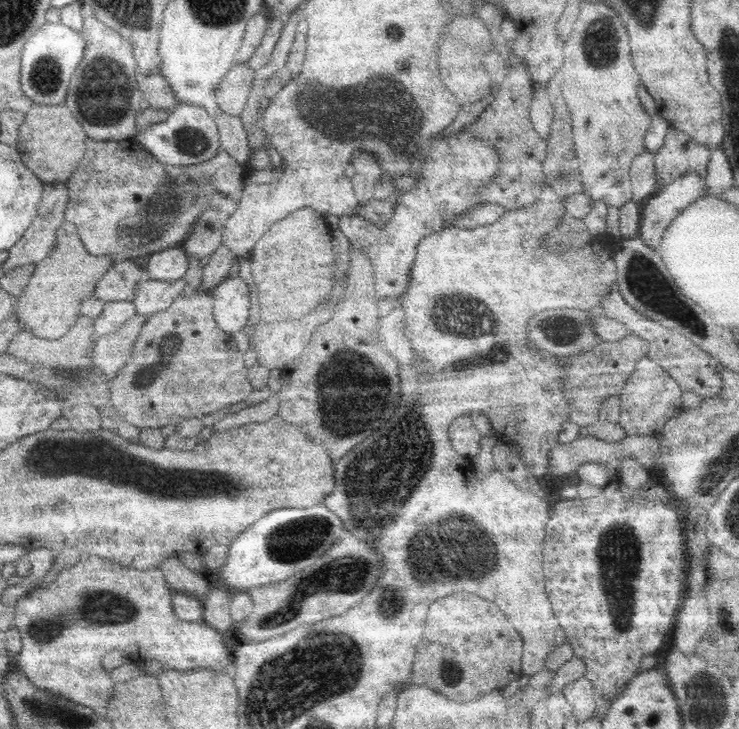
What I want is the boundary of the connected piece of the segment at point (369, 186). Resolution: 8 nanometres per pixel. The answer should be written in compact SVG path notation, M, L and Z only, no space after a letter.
M362 149L353 152L350 164L355 168L355 175L351 178L353 194L358 204L364 206L373 198L376 181L384 177L382 167L374 153Z

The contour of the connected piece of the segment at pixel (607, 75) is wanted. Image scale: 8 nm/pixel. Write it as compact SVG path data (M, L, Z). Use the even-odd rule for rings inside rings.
M584 2L582 12L574 24L572 34L562 51L562 93L572 120L574 120L574 150L578 158L583 192L596 202L603 200L607 207L623 207L632 198L629 170L632 160L646 151L644 138L651 123L651 116L642 108L638 98L638 74L630 60L630 44L626 26L622 26L618 14L608 14L610 8L602 2Z

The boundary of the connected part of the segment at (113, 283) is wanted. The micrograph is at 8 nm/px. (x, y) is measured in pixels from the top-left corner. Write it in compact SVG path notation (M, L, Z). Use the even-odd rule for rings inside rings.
M128 258L115 260L113 264L114 266L111 266L104 274L104 278L98 282L94 296L104 302L122 301L128 300L128 298L132 300L136 284L146 280L148 272L143 271Z

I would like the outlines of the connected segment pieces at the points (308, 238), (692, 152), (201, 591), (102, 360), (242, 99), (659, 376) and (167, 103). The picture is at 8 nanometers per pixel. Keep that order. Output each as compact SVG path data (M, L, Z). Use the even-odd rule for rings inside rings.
M306 207L270 226L254 245L250 251L250 264L264 322L300 320L330 294L336 272L330 230L323 213Z
M670 126L667 131L664 144L655 152L659 186L672 184L690 171L705 180L710 160L709 148L680 129Z
M178 556L164 560L161 570L174 592L188 593L188 595L200 599L204 604L210 584L203 573L194 573L189 570Z
M136 313L136 316L132 316L126 324L123 324L116 334L102 336L96 340L94 364L108 379L115 377L124 368L124 364L130 361L132 346L138 338L136 334L140 334L148 317L148 315Z
M233 64L218 84L215 97L222 111L240 117L246 106L246 98L250 96L256 71L246 64Z
M643 356L624 383L620 394L621 413L619 424L627 436L656 436L664 428L666 421L677 415L683 390L666 369L656 364L651 356Z
M159 68L143 76L138 73L138 84L150 107L166 110L169 114L179 102Z

